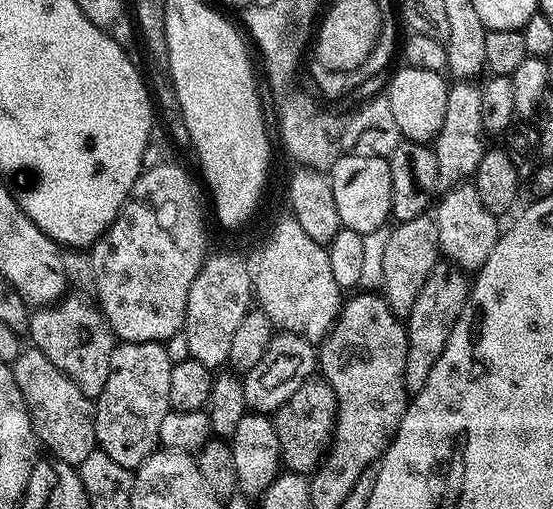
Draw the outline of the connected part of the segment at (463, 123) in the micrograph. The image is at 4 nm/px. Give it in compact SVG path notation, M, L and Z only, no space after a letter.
M455 80L448 85L445 100L445 124L437 132L433 149L437 156L439 190L450 190L452 186L466 183L477 172L485 149L485 131L481 120L481 92L471 80Z

